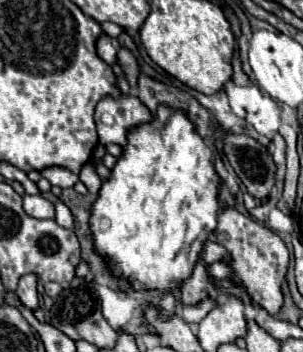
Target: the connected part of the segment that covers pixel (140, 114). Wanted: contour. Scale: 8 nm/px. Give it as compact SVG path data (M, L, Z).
M137 96L103 98L95 110L99 144L127 144L127 134L141 124L151 122L151 112Z

